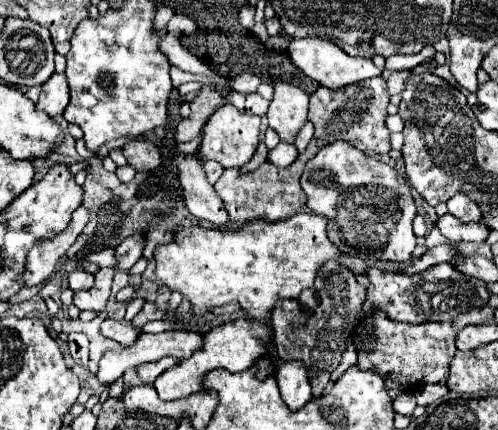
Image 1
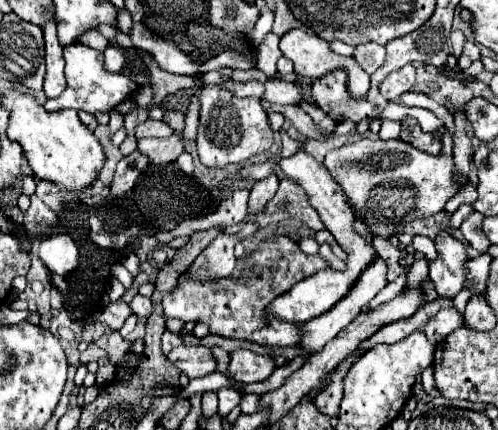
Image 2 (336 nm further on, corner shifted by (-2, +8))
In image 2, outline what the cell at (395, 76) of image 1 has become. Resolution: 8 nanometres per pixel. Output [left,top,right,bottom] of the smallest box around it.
[380,64,416,100]

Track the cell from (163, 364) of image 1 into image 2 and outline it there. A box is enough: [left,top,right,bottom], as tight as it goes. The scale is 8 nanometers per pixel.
[168,346,216,378]

